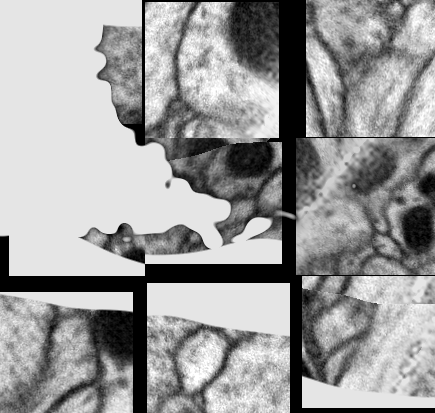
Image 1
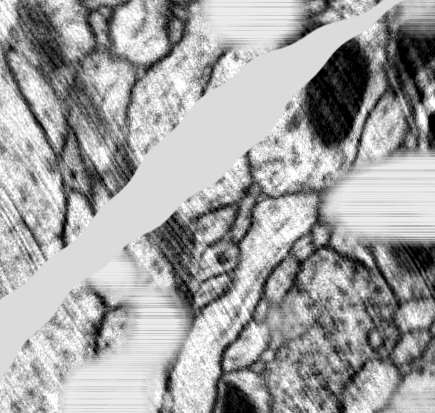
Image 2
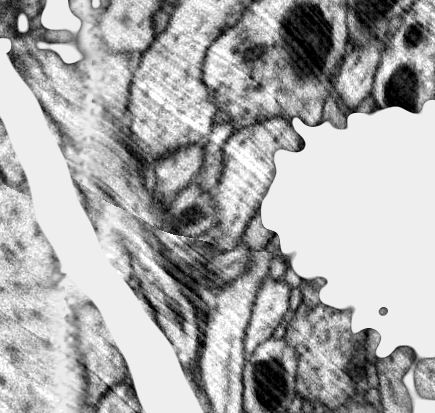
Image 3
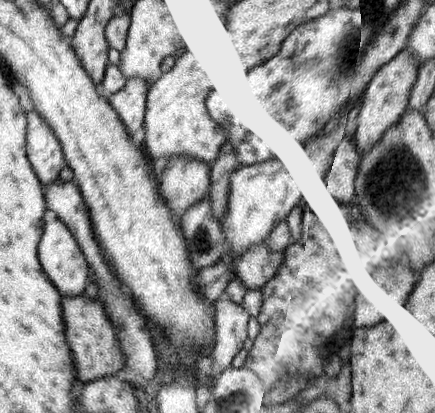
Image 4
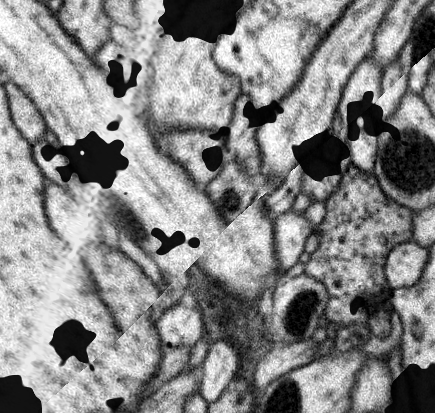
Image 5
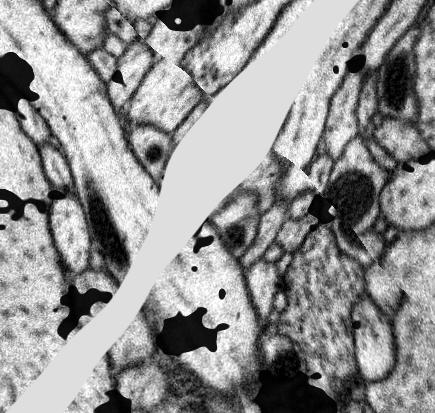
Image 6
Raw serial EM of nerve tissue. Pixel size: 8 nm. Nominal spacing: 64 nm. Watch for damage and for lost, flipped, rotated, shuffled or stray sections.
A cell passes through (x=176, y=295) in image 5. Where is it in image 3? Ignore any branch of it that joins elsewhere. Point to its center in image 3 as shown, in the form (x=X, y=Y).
(x=101, y=345)

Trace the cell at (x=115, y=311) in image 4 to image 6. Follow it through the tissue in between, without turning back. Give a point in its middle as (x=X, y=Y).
(x=55, y=166)

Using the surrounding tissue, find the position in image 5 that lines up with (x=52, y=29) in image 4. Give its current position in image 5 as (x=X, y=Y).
(x=29, y=10)

